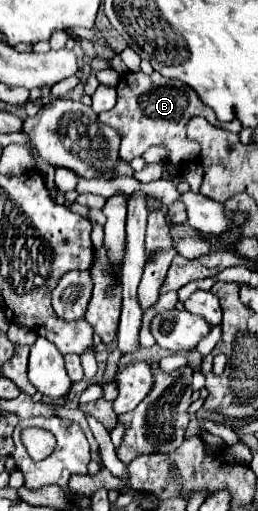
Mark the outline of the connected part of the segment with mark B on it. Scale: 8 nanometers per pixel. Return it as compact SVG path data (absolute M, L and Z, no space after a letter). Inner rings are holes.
M143 71L137 73L125 73L119 81L119 97L117 105L111 111L99 113L99 121L119 129L123 133L123 145L121 145L121 157L123 161L131 161L135 157L141 157L151 145L161 145L167 149L167 161L175 169L183 169L189 161L199 161L199 149L197 145L187 137L187 121L193 117L205 117L211 125L227 129L227 131L241 131L241 123L237 119L223 123L203 105L197 97L197 93L183 85L181 81L167 79L159 73L145 75Z

